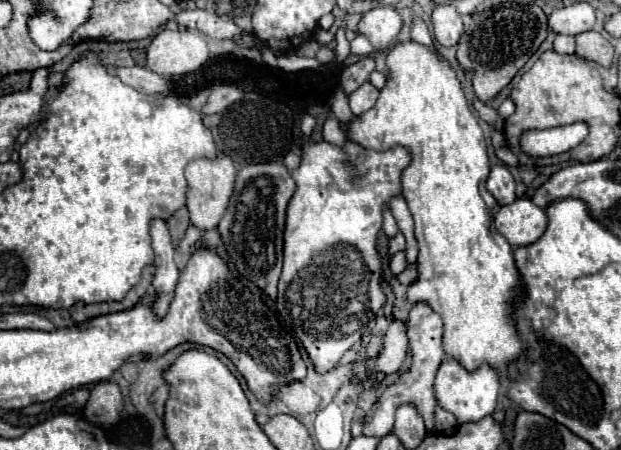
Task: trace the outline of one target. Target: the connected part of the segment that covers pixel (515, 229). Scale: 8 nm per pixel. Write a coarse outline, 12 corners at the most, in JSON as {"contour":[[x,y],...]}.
{"contour":[[530,199],[502,205],[494,227],[512,247],[538,241],[544,209]]}

